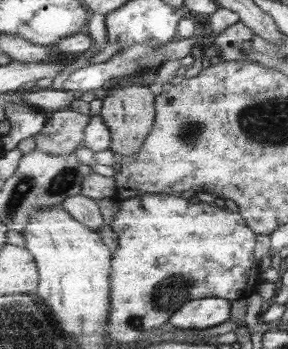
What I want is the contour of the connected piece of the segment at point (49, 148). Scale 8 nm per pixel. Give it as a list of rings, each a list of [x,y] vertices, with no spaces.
[[[65,109],[49,114],[48,125],[35,136],[36,149],[53,155],[74,153],[83,145],[91,116]]]

